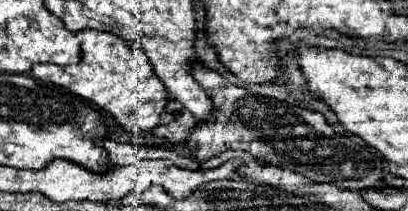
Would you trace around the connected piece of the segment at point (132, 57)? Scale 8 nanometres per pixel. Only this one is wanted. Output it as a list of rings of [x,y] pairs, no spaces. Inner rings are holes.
[[[82,30],[80,40],[80,62],[78,64],[38,63],[32,67],[32,74],[40,80],[50,80],[62,88],[68,88],[80,98],[94,102],[98,108],[108,112],[126,132],[150,131],[158,124],[158,116],[164,110],[168,92],[148,64],[148,58],[130,48],[122,38],[102,30]],[[106,44],[114,44],[108,48]]]

